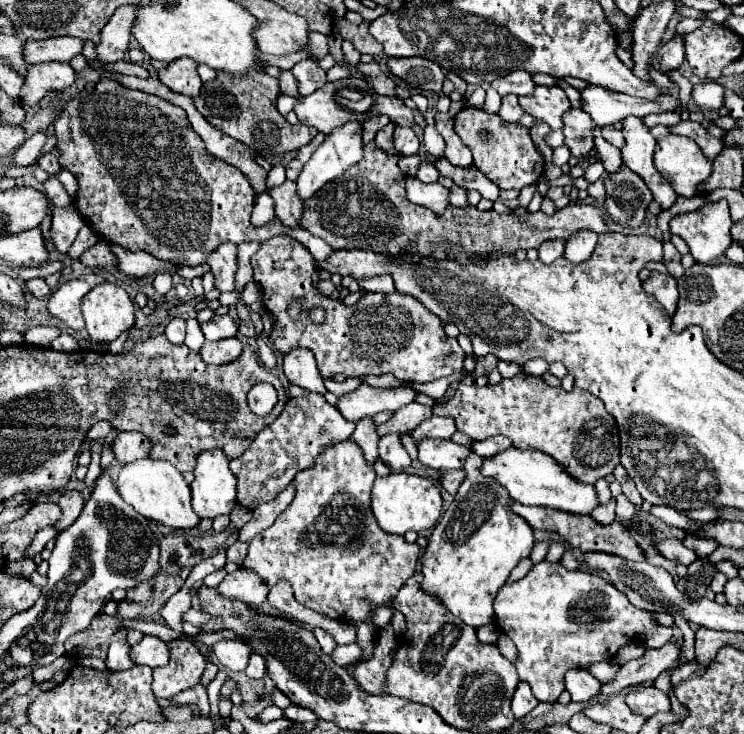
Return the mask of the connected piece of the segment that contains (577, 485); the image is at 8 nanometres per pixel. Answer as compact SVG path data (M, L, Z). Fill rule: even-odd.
M509 448L505 452L499 452L493 458L483 460L483 474L499 480L499 484L503 484L509 490L515 502L527 506L547 506L569 514L591 514L595 508L601 506L593 484L575 480L553 456L545 452Z

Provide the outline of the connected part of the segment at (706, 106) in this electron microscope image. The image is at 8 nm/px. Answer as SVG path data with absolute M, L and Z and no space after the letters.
M719 82L695 84L691 100L699 110L721 110L725 104L725 86Z

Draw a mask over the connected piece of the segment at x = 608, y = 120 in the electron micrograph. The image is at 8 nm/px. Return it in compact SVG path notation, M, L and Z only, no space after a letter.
M589 86L581 92L583 108L593 118L595 124L607 126L627 116L647 116L647 114L665 114L679 110L679 98L671 94L659 94L655 100L643 100L605 88Z

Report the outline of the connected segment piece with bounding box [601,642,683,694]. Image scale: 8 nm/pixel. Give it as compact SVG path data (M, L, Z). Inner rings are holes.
M667 642L661 648L647 648L641 660L623 664L619 668L617 678L601 688L601 694L617 694L627 686L637 686L641 682L655 680L663 670L671 668L673 664L679 664L681 652L683 652L683 644L677 642Z

